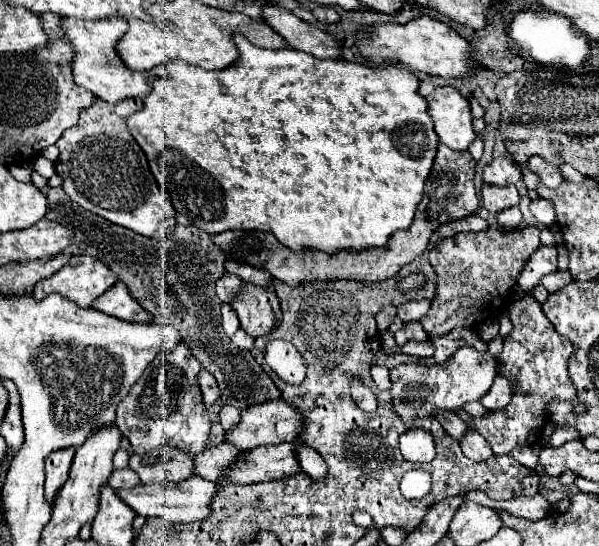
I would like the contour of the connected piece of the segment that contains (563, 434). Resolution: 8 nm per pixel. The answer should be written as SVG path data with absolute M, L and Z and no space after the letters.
M561 427L561 429L557 429L557 431L551 435L549 445L559 447L559 445L563 445L563 443L567 443L567 441L573 441L573 439L581 439L579 431L577 431L575 427Z

